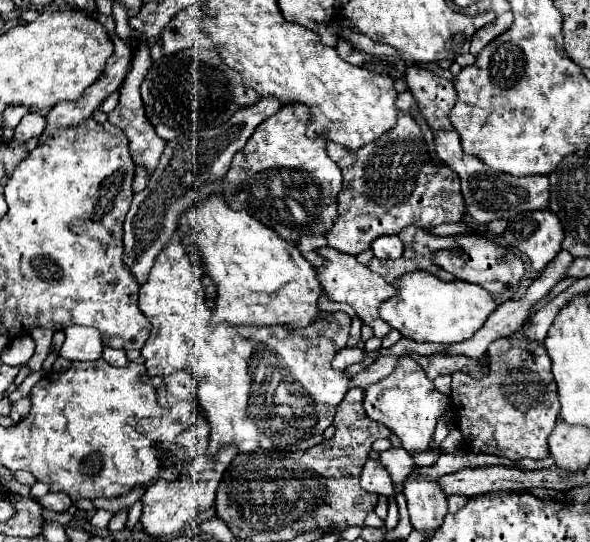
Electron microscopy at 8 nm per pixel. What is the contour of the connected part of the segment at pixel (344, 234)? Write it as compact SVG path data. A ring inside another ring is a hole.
M399 113L399 121L393 131L383 135L375 143L361 147L357 153L349 153L337 143L327 143L327 155L343 171L343 187L339 191L339 217L327 235L329 247L335 247L341 253L359 255L367 251L377 237L397 235L403 227L415 225L421 229L433 229L441 223L461 221L465 217L465 203L459 191L457 173L453 173L449 167L439 169L427 163L427 147L421 141L423 135L415 119L409 113Z

